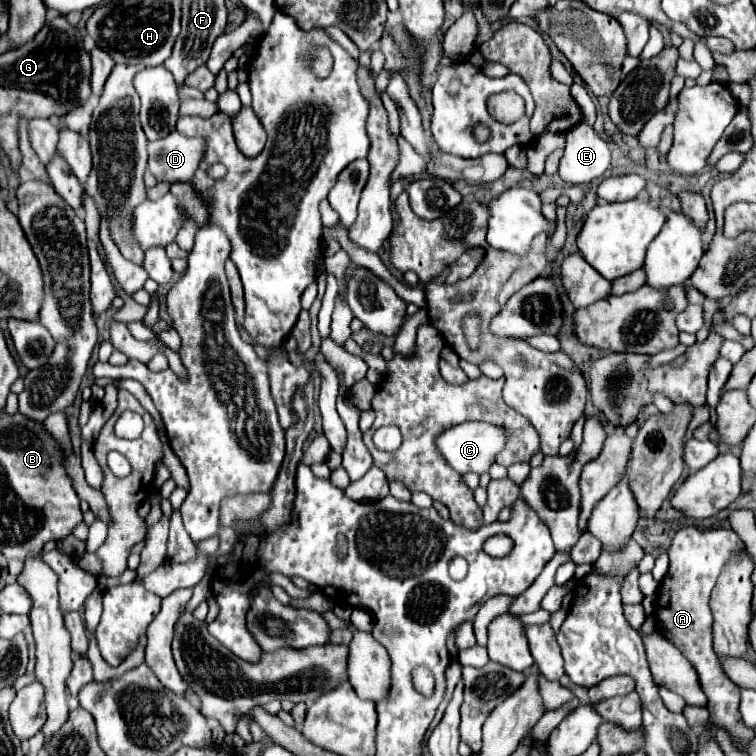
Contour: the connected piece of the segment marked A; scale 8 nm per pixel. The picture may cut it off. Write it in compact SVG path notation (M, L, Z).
M682 527L672 545L668 549L670 555L670 569L660 583L656 603L654 603L654 617L666 637L686 655L700 677L700 685L708 697L708 709L716 727L726 727L732 737L736 739L750 739L754 731L748 729L740 719L740 687L732 683L724 671L720 669L718 659L712 659L712 613L708 607L710 593L716 585L716 577L720 575L724 563L730 559L734 551L742 551L744 543L732 529L696 529L696 527Z

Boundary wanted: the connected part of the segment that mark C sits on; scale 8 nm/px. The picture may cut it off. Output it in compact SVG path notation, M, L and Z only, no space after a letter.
M472 421L472 423L460 423L450 427L448 431L440 433L438 439L438 449L444 455L444 459L452 465L452 469L456 469L458 473L486 473L496 455L504 449L506 445L506 431L500 425L492 425L492 423L484 423L484 421Z

